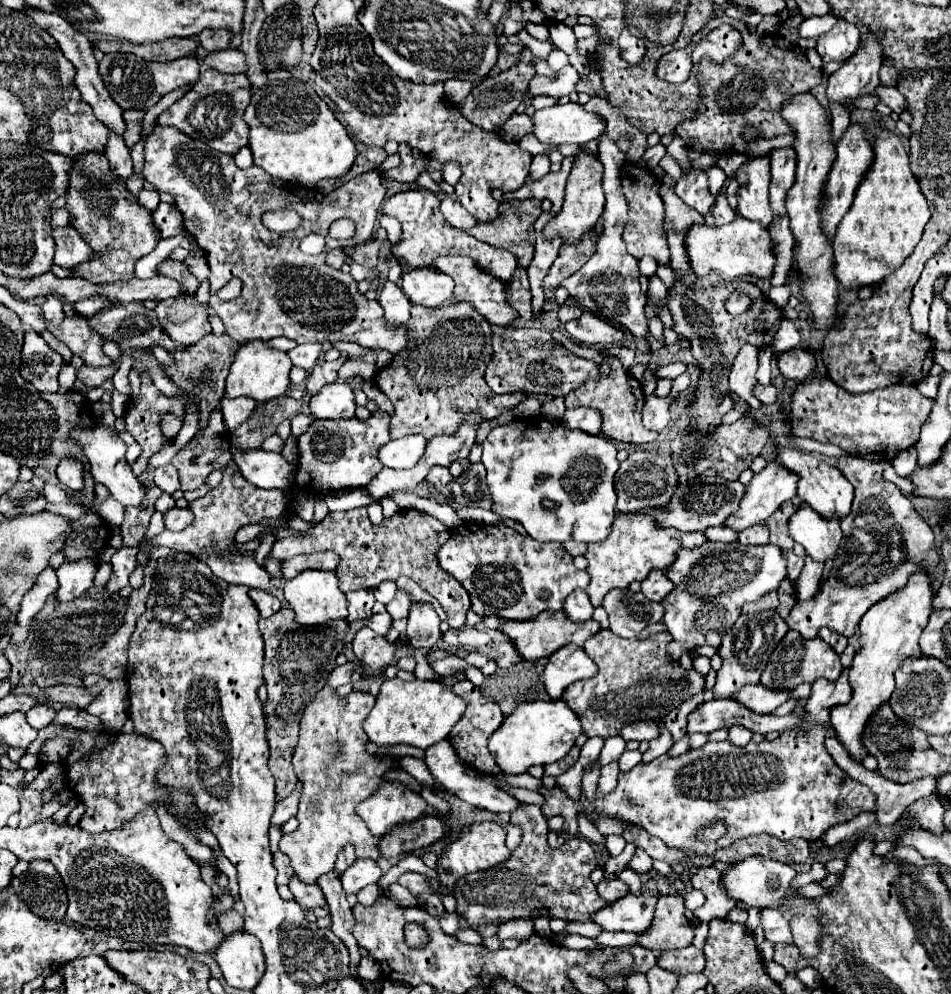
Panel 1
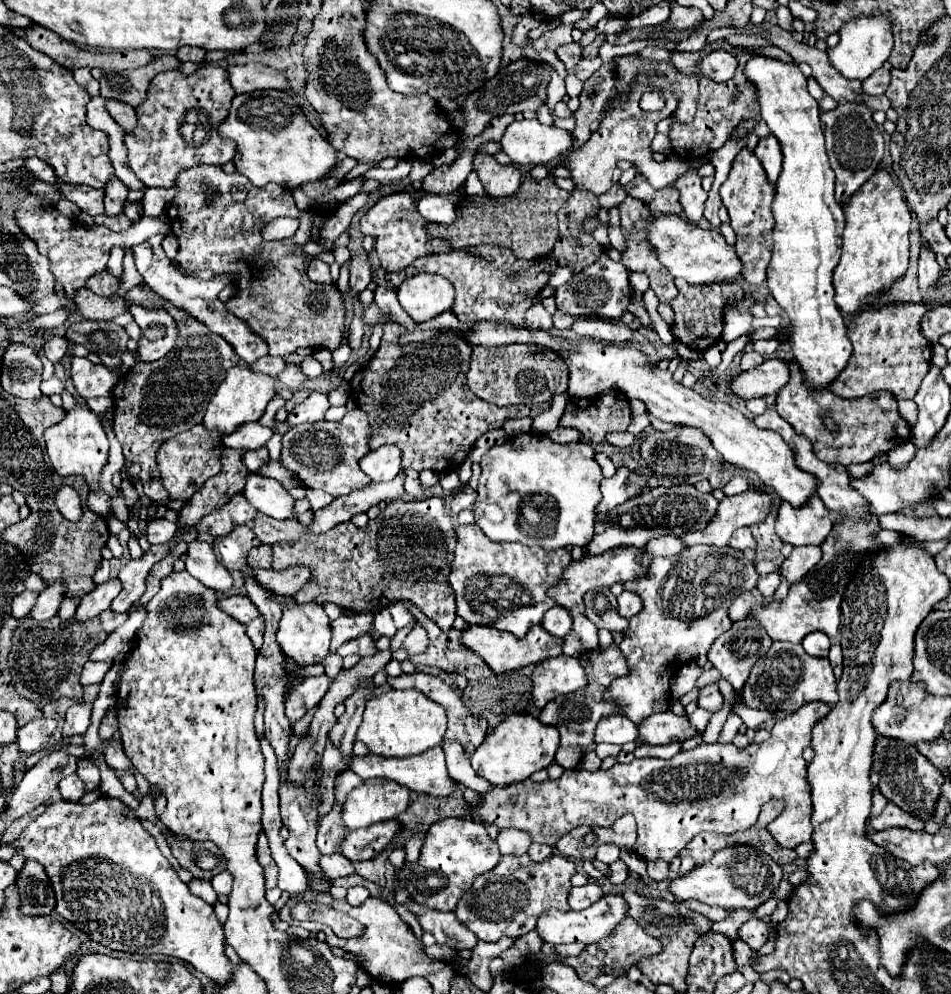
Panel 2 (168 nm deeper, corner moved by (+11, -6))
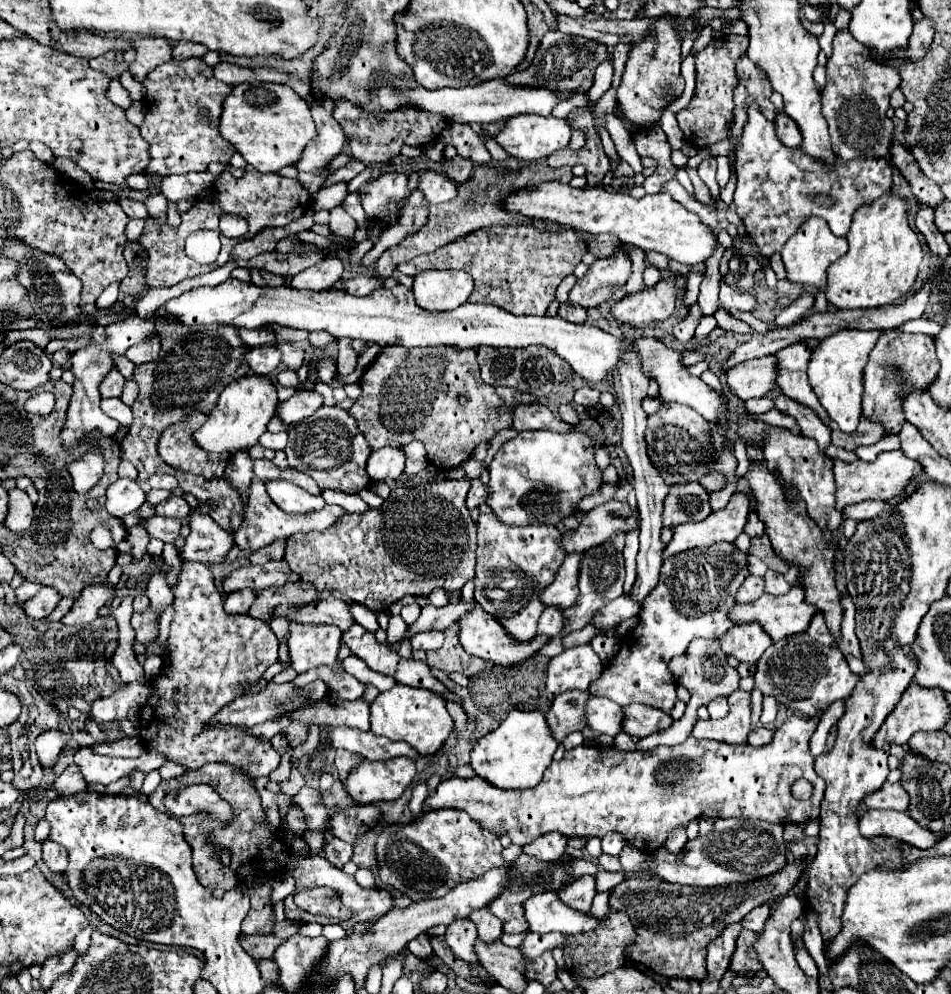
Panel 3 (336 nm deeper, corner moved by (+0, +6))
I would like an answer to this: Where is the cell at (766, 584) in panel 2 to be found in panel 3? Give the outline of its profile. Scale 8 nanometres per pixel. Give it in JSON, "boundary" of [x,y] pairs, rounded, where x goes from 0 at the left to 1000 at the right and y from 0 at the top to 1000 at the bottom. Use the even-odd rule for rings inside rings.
{"boundary":[[[805,574],[803,585],[805,585],[803,595],[805,595],[805,597],[812,597],[812,599],[822,599],[822,597],[826,597],[826,595],[833,591],[833,589],[831,589],[820,576],[816,576],[816,574]]]}

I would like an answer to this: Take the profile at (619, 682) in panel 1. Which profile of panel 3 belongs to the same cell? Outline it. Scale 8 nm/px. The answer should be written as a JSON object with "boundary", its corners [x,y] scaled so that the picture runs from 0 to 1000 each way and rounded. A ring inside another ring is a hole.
{"boundary":[[[595,695],[583,703],[578,715],[574,717],[574,727],[580,741],[591,747],[591,743],[601,735],[612,735],[616,731],[614,707],[618,705],[618,695]]]}

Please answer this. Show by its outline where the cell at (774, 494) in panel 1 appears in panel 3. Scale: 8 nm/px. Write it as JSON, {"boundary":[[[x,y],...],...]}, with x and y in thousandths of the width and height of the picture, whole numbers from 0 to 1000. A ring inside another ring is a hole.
{"boundary":[[[772,496],[766,510],[744,518],[740,524],[734,526],[717,526],[709,530],[707,544],[700,548],[696,560],[707,560],[711,556],[732,552],[732,550],[747,550],[751,546],[772,546],[772,542],[780,536],[789,508],[787,498]]]}

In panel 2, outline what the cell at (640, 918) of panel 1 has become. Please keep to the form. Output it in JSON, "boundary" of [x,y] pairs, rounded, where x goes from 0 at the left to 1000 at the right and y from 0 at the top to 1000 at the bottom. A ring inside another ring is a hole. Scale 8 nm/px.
{"boundary":[[[640,898],[634,900],[628,908],[613,916],[573,916],[565,927],[565,937],[571,947],[588,951],[588,949],[630,949],[638,941],[647,939],[647,933],[659,923],[659,906],[653,898]]]}

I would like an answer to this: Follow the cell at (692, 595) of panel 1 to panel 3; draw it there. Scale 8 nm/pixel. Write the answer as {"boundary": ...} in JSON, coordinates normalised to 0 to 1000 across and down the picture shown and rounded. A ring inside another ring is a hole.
{"boundary":[[[755,546],[742,552],[734,550],[702,560],[696,568],[692,589],[675,609],[671,631],[652,643],[650,659],[639,667],[633,679],[620,687],[618,695],[650,707],[652,711],[667,703],[667,707],[706,716],[713,701],[711,685],[702,675],[702,665],[709,659],[719,657],[728,643],[755,643],[772,629],[766,623],[766,615],[774,607],[774,595],[784,580],[784,558],[770,546]],[[721,607],[734,607],[734,611]]]}

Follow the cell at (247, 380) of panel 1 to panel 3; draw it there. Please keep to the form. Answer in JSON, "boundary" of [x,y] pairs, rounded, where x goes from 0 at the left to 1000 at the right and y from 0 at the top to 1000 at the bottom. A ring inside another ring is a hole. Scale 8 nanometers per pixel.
{"boundary":[[[263,377],[244,383],[231,395],[231,401],[223,415],[219,418],[217,426],[204,436],[204,446],[219,456],[246,458],[250,454],[261,454],[271,446],[273,438],[280,434],[282,424],[290,418],[290,409],[292,409],[290,389],[286,387],[284,381]]]}

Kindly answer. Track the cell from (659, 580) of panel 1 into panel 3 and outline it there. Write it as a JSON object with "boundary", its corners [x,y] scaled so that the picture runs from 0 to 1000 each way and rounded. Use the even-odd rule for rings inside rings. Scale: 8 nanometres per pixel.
{"boundary":[[[652,599],[650,603],[646,603],[637,611],[633,611],[633,615],[629,619],[623,619],[623,623],[618,627],[625,629],[631,637],[637,637],[639,633],[654,627],[656,623],[671,619],[671,615],[673,615],[673,611],[662,603],[662,599]]]}

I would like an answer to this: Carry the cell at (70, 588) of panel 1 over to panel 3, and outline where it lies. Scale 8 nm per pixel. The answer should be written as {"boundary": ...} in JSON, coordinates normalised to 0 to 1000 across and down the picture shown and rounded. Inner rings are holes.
{"boundary":[[[44,591],[34,603],[29,603],[23,609],[23,613],[34,623],[46,623],[46,621],[50,621],[57,615],[61,605],[63,605],[63,601],[61,601],[61,597],[55,591]]]}

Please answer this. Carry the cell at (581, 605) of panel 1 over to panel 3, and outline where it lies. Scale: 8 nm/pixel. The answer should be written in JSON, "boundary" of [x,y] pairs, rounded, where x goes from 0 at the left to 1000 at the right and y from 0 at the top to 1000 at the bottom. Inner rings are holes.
{"boundary":[[[576,611],[572,613],[568,625],[566,625],[566,635],[564,639],[572,639],[572,641],[583,641],[591,635],[593,631],[593,621],[591,621],[591,615],[585,613],[585,611]]]}

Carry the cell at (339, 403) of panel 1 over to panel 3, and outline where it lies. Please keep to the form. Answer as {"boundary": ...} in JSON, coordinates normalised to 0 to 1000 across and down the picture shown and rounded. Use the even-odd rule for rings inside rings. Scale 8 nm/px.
{"boundary":[[[311,393],[305,401],[292,407],[290,418],[297,422],[297,426],[307,428],[311,424],[326,420],[336,409],[339,409],[339,397],[334,397],[332,393]]]}

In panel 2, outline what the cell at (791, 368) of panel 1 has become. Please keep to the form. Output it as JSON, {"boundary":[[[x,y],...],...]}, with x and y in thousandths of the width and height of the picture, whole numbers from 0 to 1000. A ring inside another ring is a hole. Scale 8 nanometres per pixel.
{"boundary":[[[807,361],[798,369],[781,373],[769,387],[779,401],[804,399],[817,395],[830,381],[830,365],[825,361]]]}

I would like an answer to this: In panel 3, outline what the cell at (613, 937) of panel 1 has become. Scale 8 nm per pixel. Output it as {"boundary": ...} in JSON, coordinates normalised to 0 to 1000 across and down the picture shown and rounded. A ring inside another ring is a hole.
{"boundary":[[[555,937],[555,941],[551,943],[549,951],[545,953],[553,963],[566,963],[576,955],[583,955],[587,951],[593,949],[593,940],[587,938],[578,938],[572,941],[559,939]]]}

